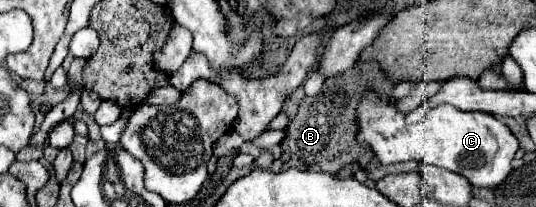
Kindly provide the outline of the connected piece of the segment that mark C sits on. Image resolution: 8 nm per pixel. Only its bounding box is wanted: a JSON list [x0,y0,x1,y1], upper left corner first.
[357,90,519,188]

